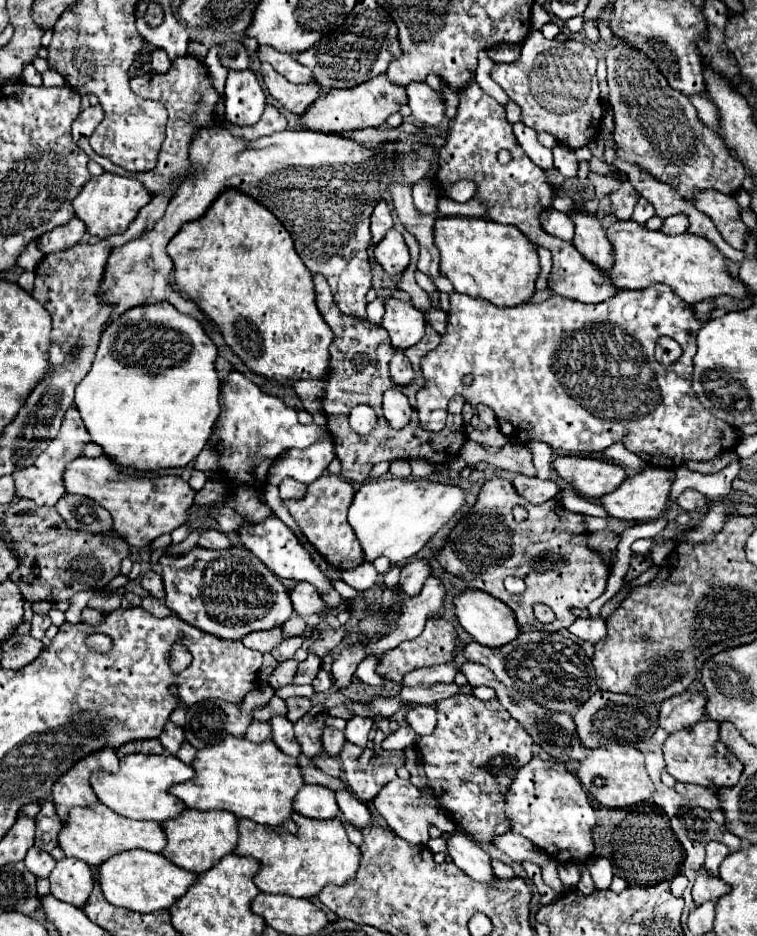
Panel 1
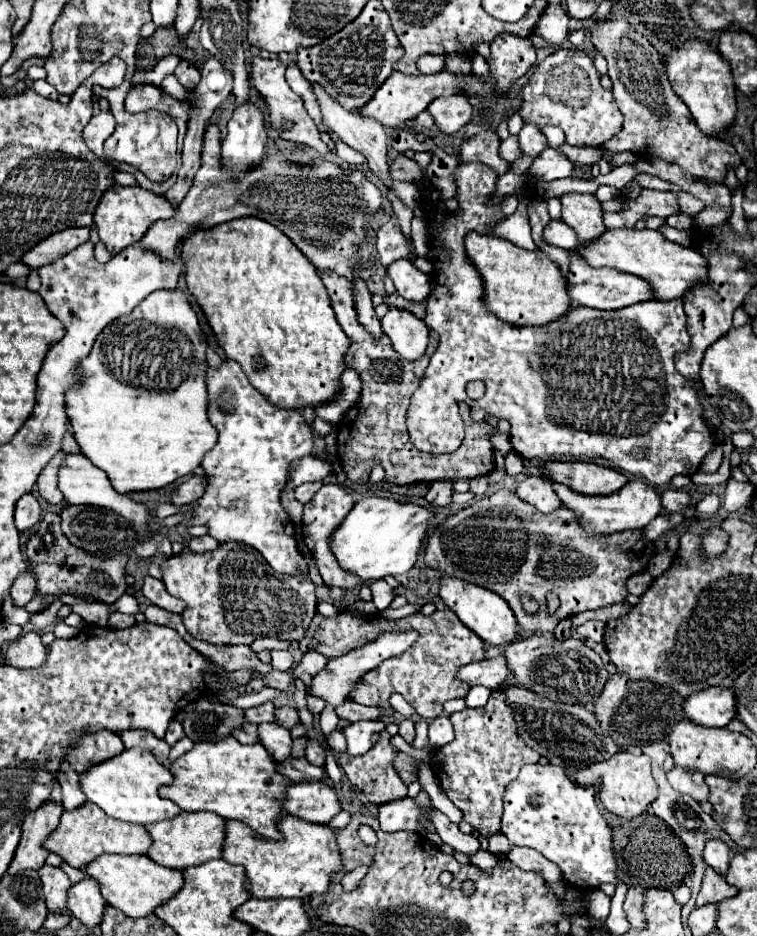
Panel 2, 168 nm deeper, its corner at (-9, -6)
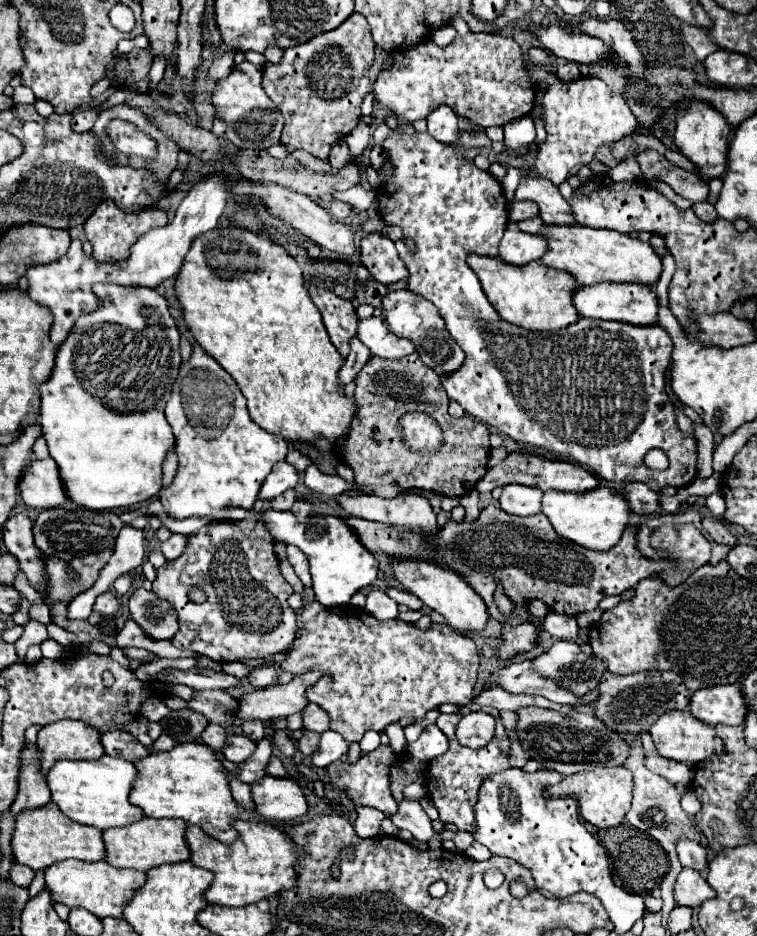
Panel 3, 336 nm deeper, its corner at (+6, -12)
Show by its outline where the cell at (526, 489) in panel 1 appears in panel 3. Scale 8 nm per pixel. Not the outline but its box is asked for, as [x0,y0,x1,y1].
[500,485,542,517]

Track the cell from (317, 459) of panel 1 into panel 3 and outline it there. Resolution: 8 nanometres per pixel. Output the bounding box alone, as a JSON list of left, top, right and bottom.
[260,461,298,501]

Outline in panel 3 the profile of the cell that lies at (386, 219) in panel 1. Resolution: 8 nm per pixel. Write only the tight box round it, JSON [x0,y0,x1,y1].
[360,233,408,285]

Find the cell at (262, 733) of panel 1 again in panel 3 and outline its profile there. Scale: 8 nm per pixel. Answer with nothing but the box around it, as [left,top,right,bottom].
[200,723,226,749]

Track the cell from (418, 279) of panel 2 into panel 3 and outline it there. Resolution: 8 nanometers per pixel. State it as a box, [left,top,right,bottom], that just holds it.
[382,289,466,377]

